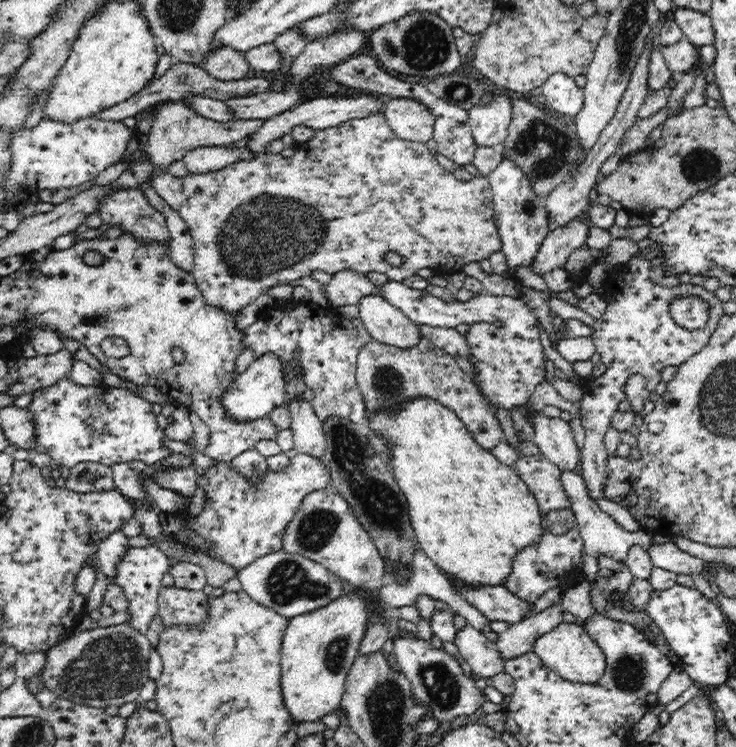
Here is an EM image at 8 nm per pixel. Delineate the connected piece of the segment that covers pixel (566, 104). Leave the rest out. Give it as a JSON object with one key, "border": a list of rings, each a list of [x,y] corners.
{"border":[[[560,72],[550,76],[544,81],[544,84],[542,85],[542,96],[546,98],[545,108],[556,110],[556,112],[562,113],[563,116],[571,118],[574,118],[574,116],[580,112],[585,100],[583,96],[583,88],[578,86],[574,77],[570,77]]]}

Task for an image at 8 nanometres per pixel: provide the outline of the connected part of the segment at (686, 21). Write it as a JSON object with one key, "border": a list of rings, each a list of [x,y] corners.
{"border":[[[678,7],[673,15],[673,20],[682,30],[685,40],[688,40],[696,48],[713,45],[715,31],[712,27],[711,16],[708,13]]]}

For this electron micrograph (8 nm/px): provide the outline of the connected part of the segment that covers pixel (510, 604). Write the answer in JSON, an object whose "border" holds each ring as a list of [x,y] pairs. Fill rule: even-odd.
{"border":[[[444,574],[458,595],[488,620],[517,623],[524,620],[532,608],[532,603],[516,597],[502,585],[466,585]]]}

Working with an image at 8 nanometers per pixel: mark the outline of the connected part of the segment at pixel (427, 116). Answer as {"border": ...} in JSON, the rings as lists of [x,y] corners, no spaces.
{"border":[[[391,98],[384,114],[394,135],[402,140],[425,143],[433,138],[434,116],[416,100]]]}

